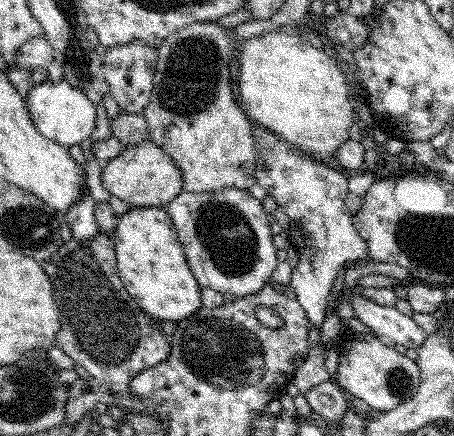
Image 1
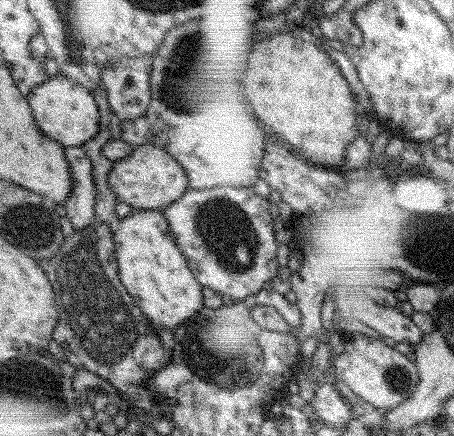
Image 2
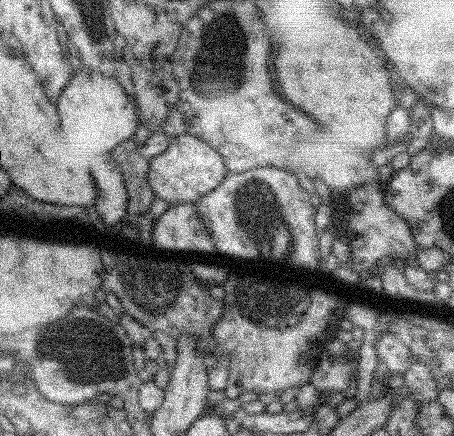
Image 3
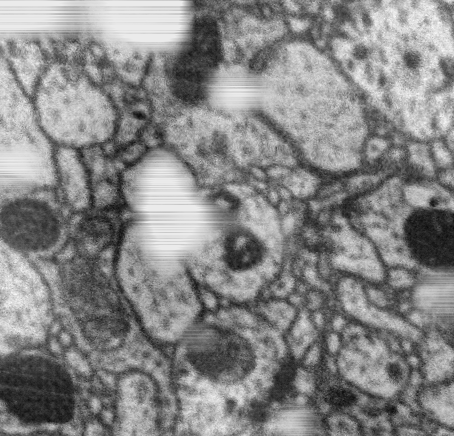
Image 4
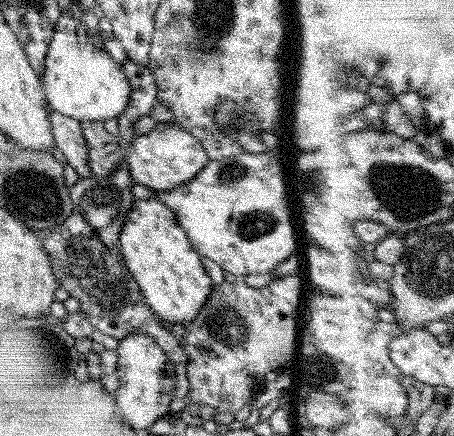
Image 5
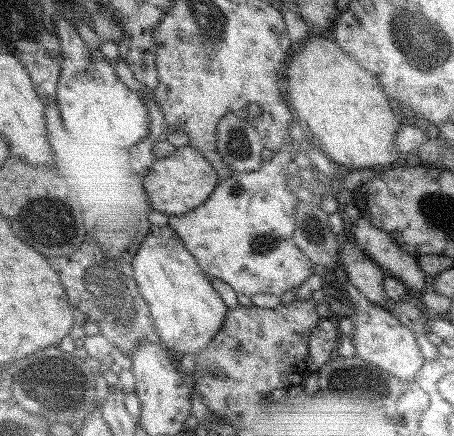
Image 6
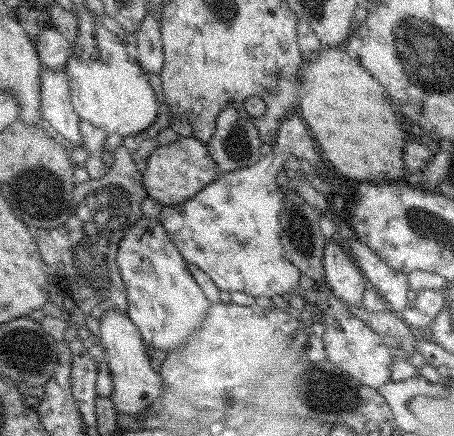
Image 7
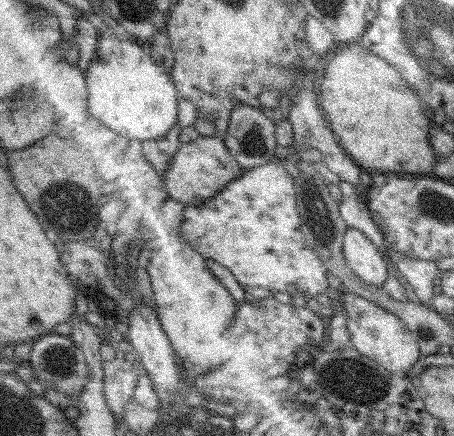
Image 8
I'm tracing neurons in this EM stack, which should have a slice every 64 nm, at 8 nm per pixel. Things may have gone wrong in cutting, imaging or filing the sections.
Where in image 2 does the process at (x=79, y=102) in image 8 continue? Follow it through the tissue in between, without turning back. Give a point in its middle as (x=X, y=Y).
(x=80, y=208)

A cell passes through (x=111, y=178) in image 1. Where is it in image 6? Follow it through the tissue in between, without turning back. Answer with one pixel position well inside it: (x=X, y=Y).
(x=177, y=184)

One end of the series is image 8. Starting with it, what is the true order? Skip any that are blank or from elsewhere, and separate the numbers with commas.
8, 7, 6, 5, 4, 3, 2, 1

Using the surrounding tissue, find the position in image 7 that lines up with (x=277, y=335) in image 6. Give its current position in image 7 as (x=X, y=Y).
(x=253, y=334)

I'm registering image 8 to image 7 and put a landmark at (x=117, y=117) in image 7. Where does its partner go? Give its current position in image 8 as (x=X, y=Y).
(x=132, y=117)

